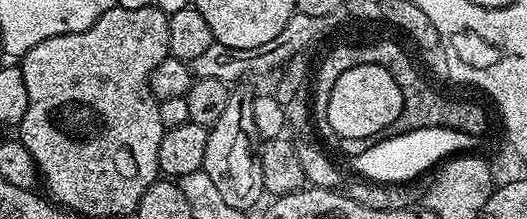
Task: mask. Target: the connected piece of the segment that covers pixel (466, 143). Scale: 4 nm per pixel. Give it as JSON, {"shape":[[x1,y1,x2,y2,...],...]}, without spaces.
{"shape":[[425,128,394,136,381,141,363,153,352,156,351,163,358,176,375,182,409,183,413,178,428,170,430,172,441,162,456,155,474,152,481,139,467,132,453,131,452,128]]}

